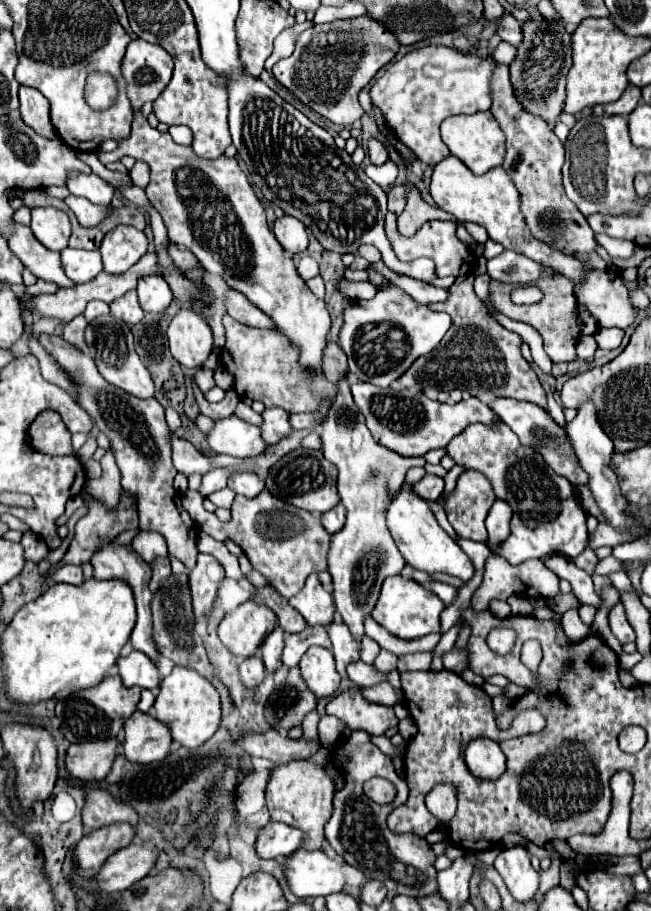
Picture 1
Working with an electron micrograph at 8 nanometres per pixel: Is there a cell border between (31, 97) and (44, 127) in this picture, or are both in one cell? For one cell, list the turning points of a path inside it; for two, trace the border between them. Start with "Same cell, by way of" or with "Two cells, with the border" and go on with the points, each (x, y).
Same cell, by way of (34, 112)

